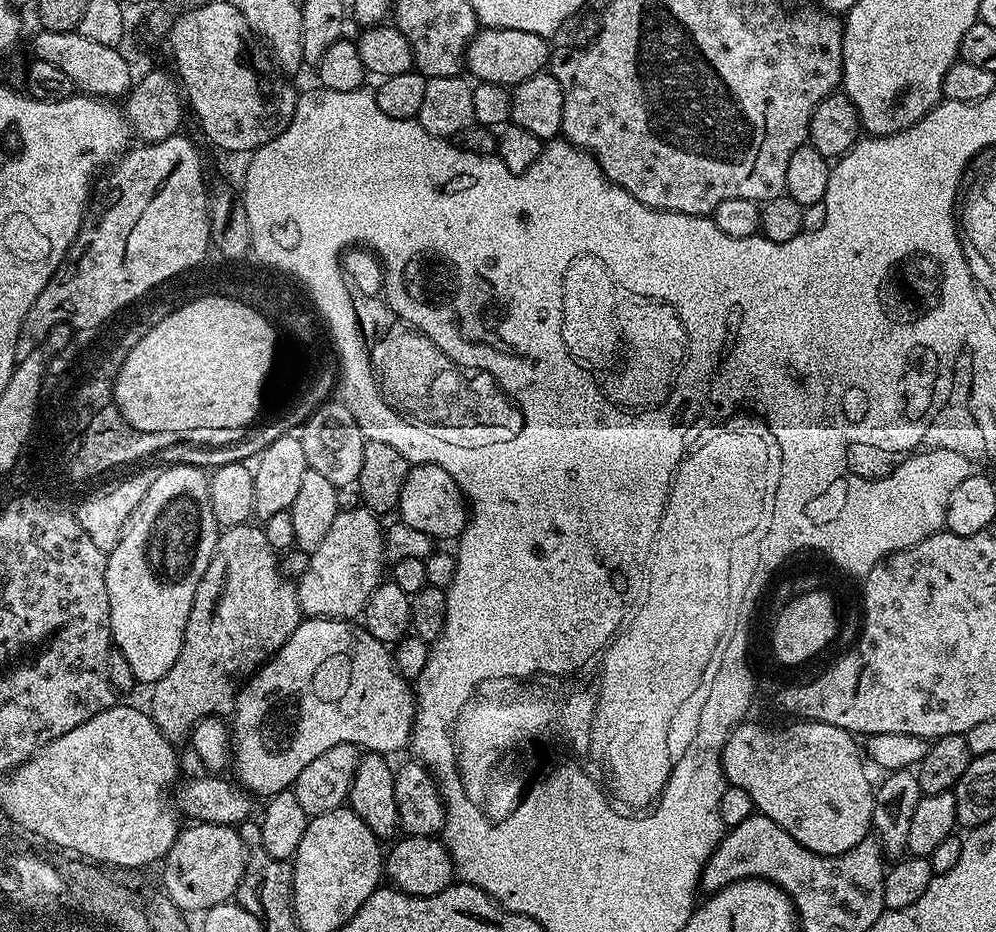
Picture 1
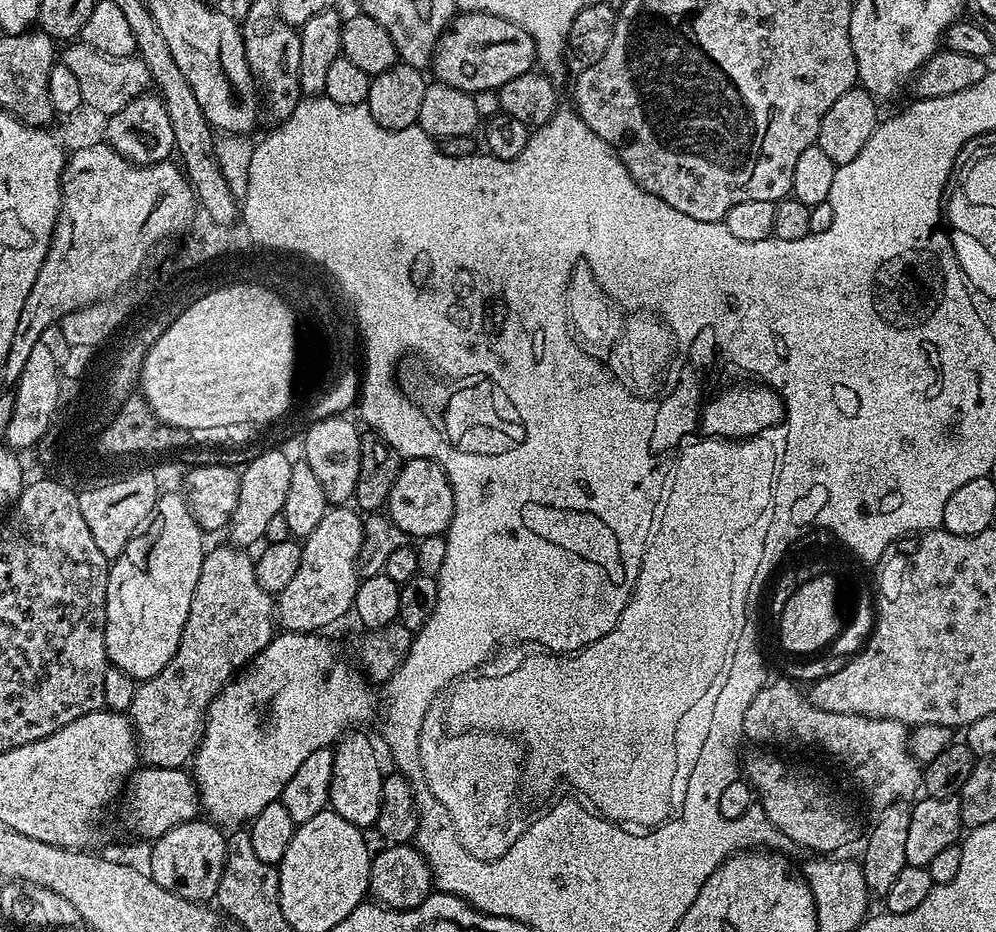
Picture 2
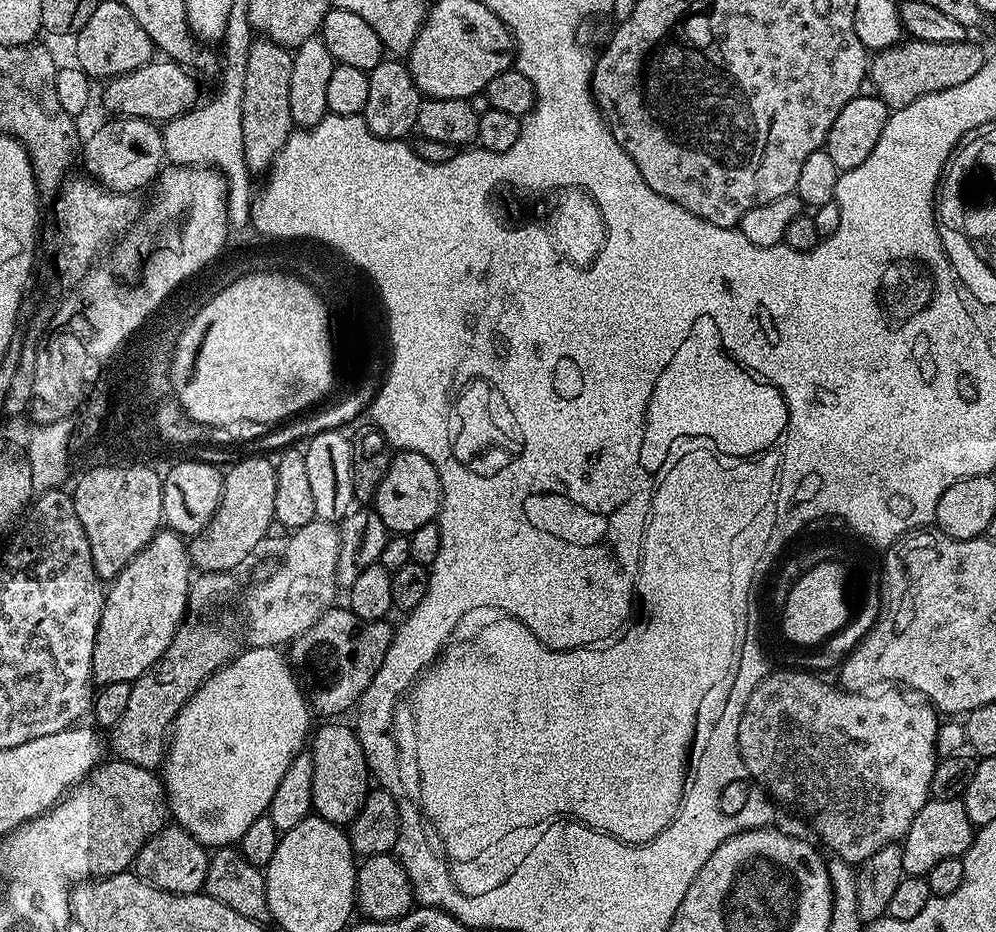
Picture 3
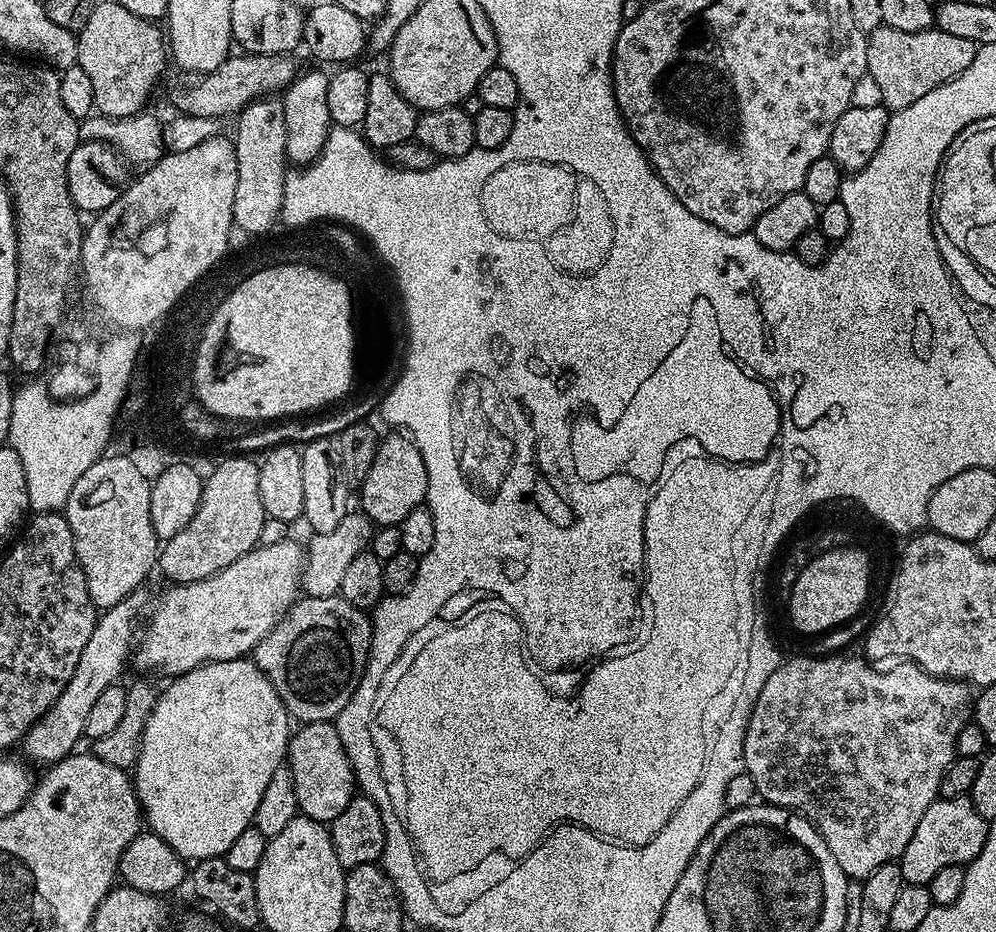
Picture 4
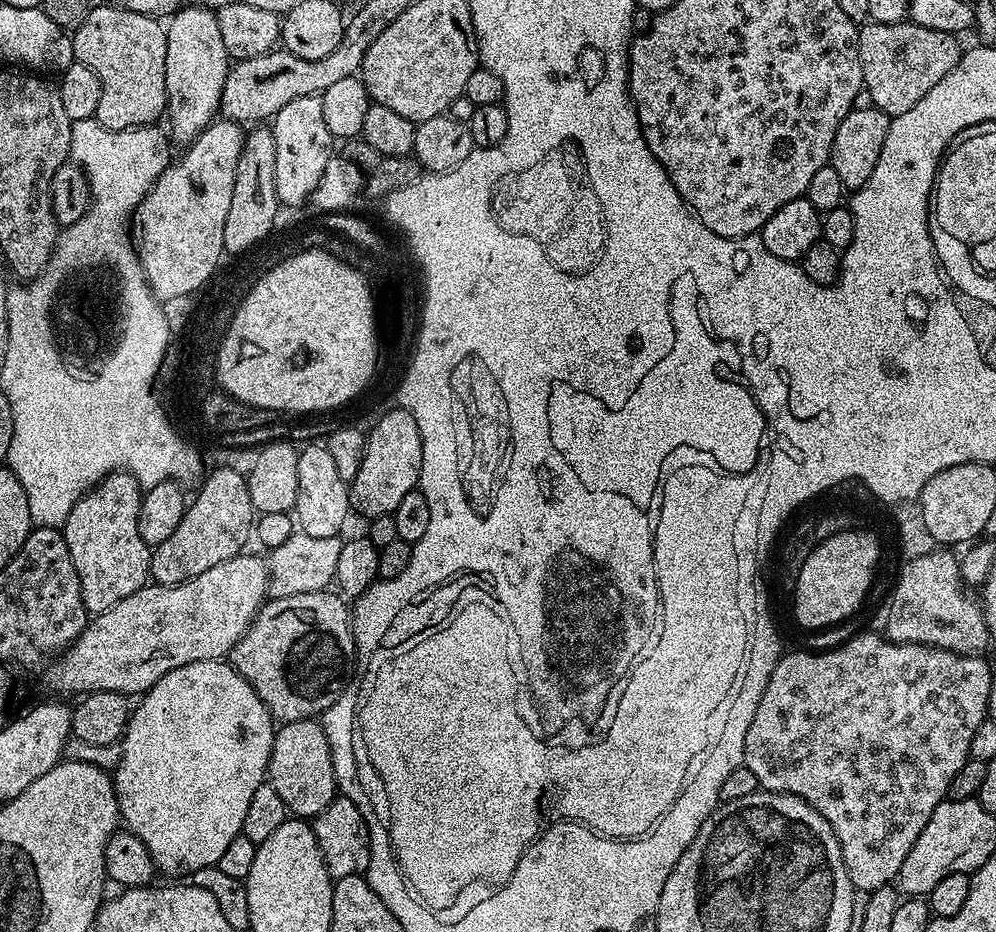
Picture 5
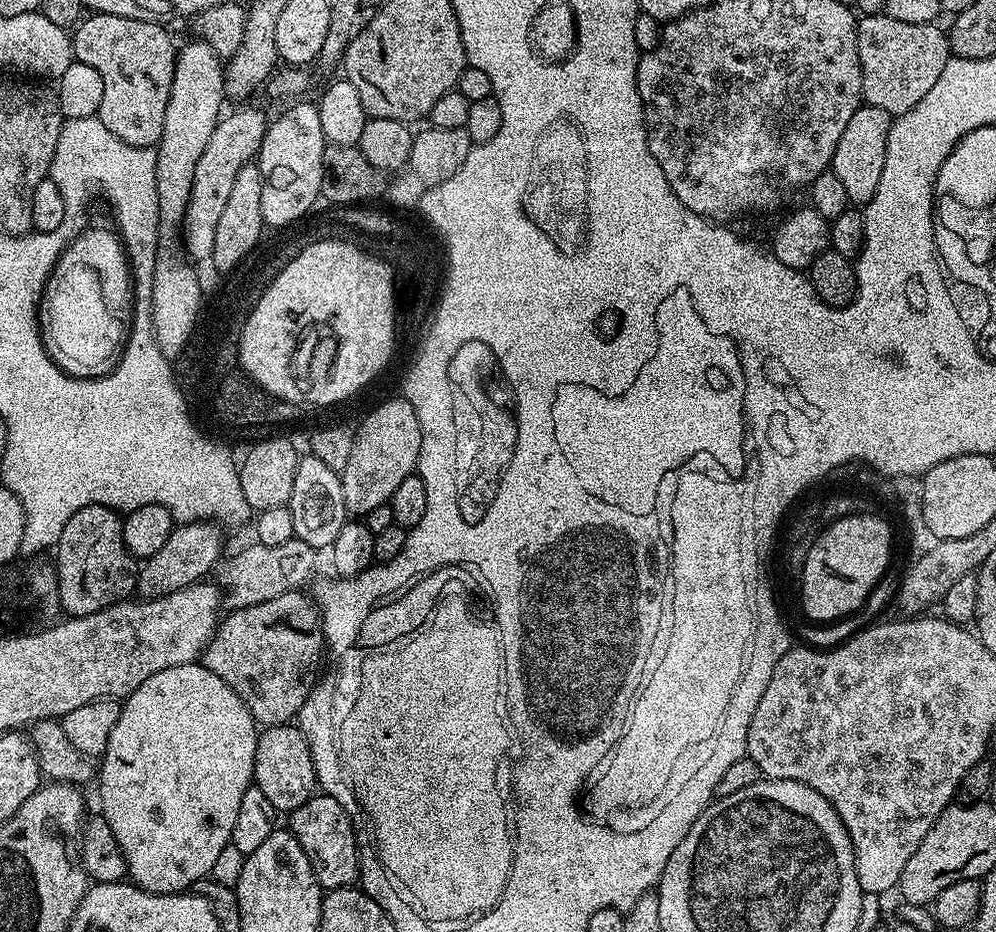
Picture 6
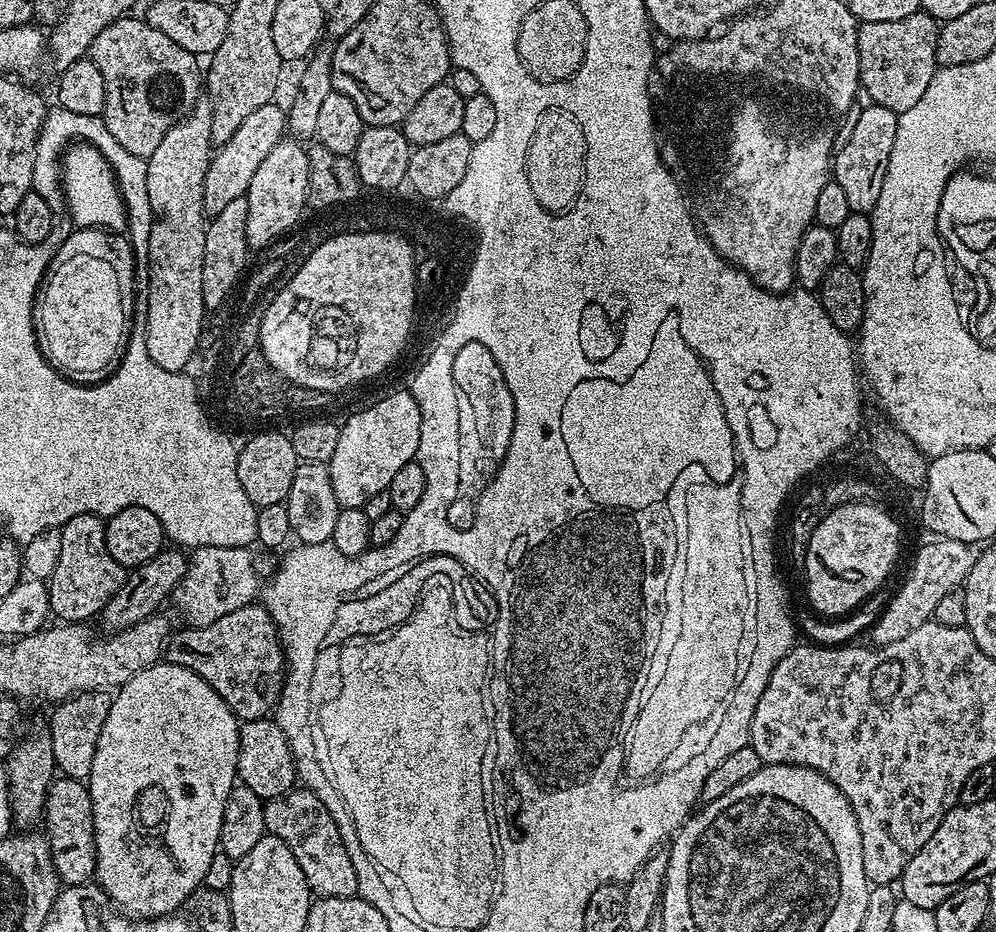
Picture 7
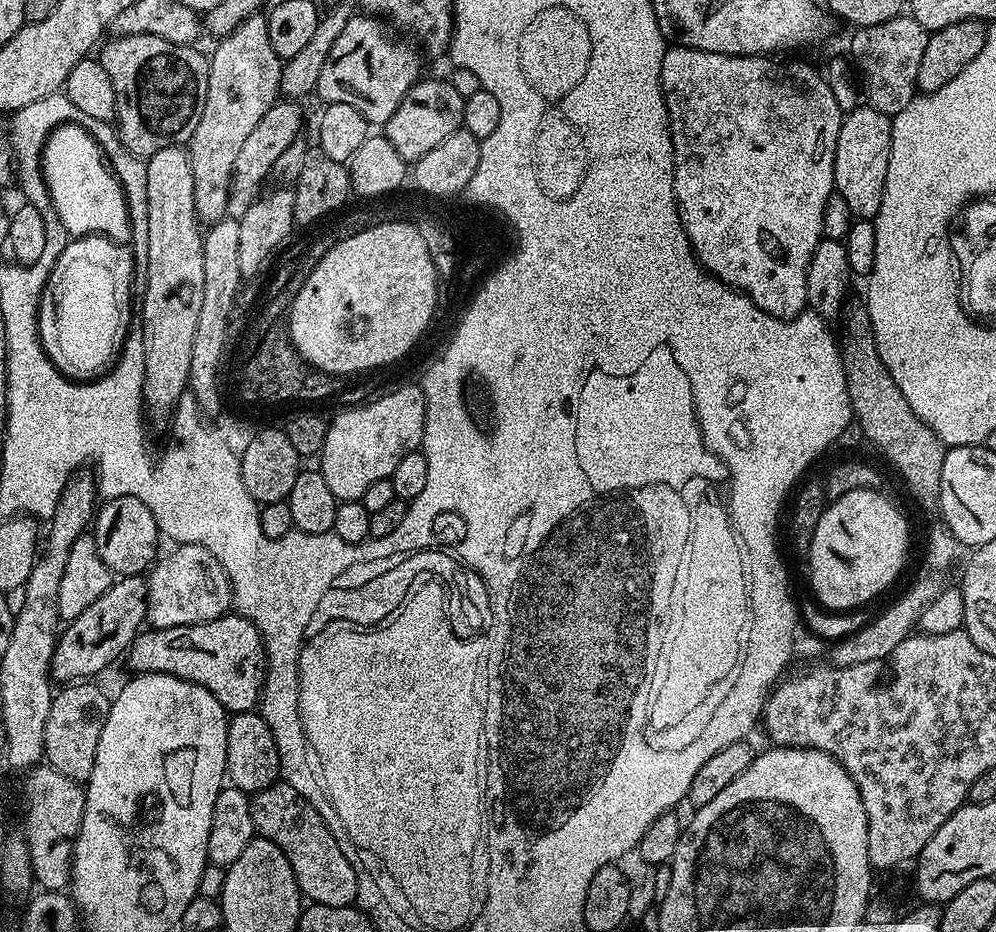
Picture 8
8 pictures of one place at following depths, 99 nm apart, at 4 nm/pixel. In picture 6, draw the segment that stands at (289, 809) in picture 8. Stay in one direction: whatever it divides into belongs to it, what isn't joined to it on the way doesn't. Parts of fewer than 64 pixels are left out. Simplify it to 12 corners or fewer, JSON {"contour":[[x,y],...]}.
{"contour":[[313,794],[290,813],[321,889],[357,883],[352,818]]}

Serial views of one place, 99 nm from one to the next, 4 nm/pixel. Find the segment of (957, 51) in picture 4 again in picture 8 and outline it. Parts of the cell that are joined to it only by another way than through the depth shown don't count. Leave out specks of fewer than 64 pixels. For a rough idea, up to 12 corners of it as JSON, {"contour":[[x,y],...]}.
{"contour":[[910,14],[855,29],[867,107],[899,116],[918,95],[930,34]]}

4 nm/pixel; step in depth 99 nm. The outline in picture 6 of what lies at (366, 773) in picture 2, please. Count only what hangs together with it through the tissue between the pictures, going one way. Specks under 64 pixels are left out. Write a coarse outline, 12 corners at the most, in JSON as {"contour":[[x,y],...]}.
{"contour":[[295,723],[256,738],[255,787],[290,814],[317,791]]}

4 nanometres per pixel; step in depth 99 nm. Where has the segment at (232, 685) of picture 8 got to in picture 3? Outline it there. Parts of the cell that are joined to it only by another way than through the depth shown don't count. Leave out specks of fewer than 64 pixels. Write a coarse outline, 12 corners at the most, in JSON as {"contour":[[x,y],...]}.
{"contour":[[333,606],[286,655],[313,713],[340,718],[374,682],[387,619]]}

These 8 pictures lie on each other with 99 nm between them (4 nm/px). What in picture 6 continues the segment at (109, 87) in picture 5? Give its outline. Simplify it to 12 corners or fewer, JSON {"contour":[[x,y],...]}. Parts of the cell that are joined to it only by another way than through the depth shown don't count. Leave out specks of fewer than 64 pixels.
{"contour":[[98,12],[71,33],[102,74],[102,126],[162,138],[178,51],[162,24]]}

